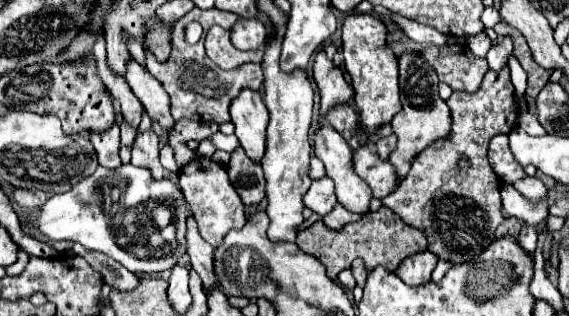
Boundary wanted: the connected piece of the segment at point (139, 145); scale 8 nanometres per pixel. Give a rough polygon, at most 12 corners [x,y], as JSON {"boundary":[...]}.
{"boundary":[[137,135],[131,165],[149,169],[155,181],[167,171],[159,163],[159,137]]}

